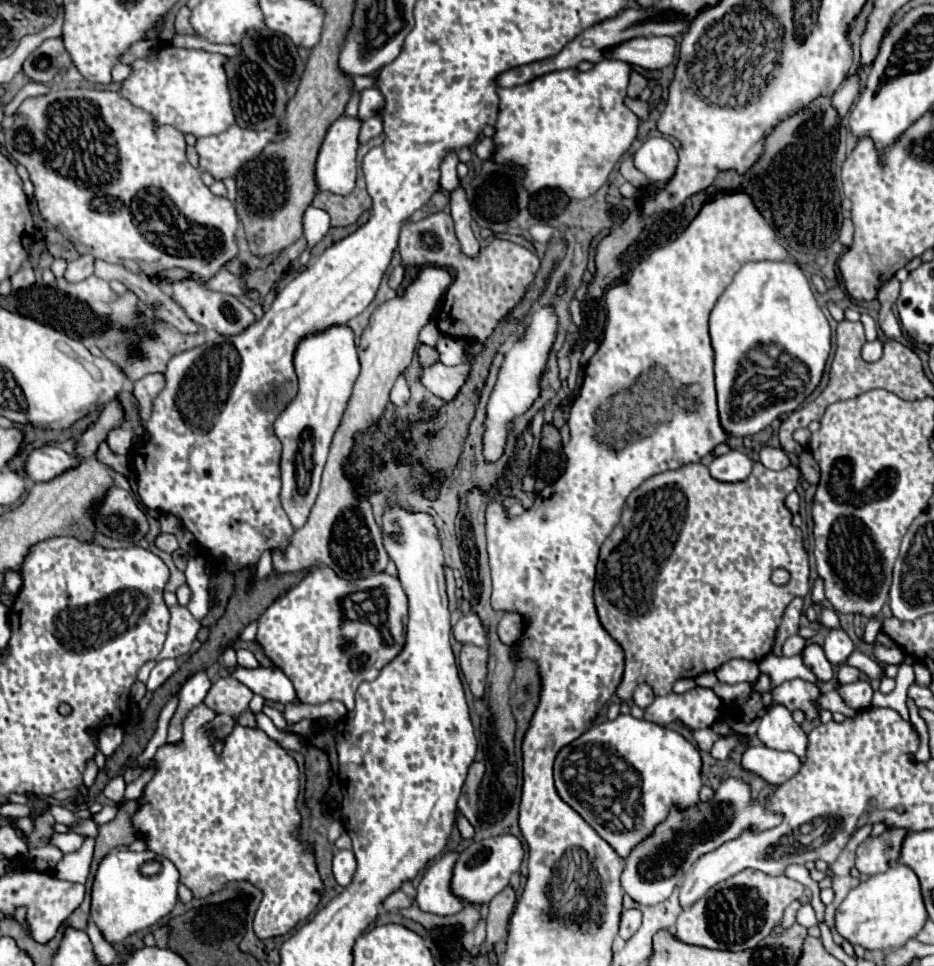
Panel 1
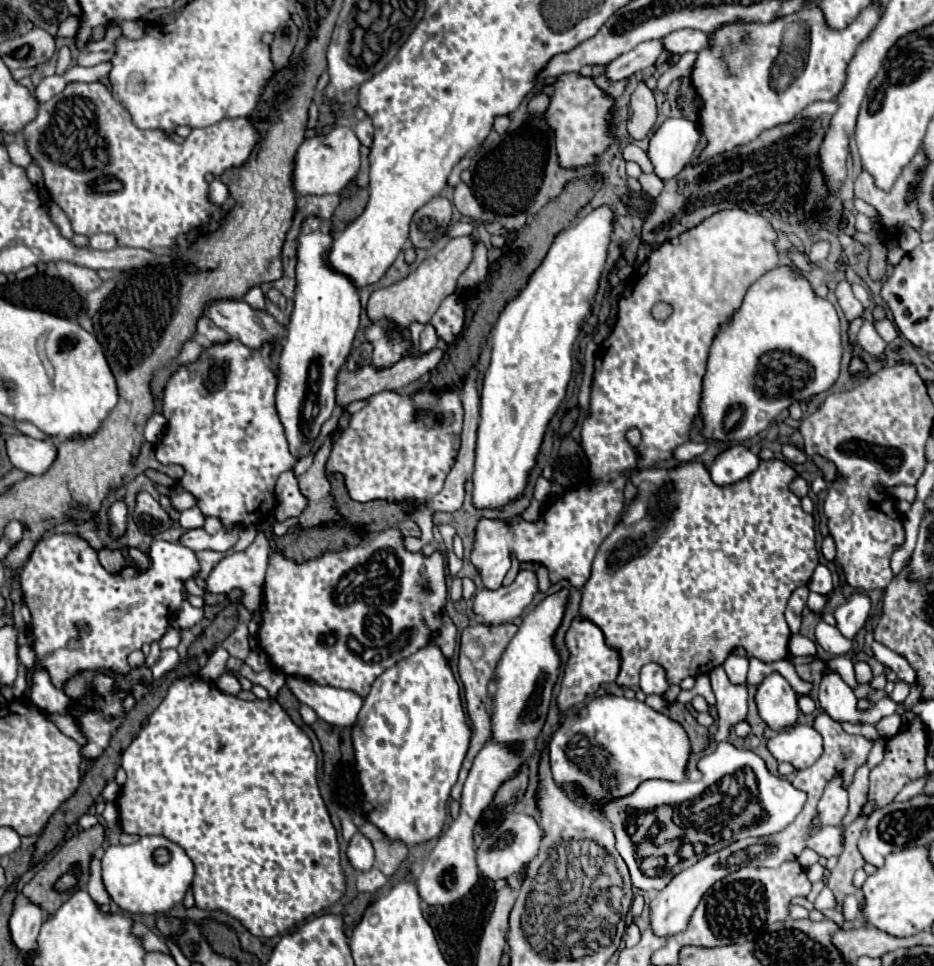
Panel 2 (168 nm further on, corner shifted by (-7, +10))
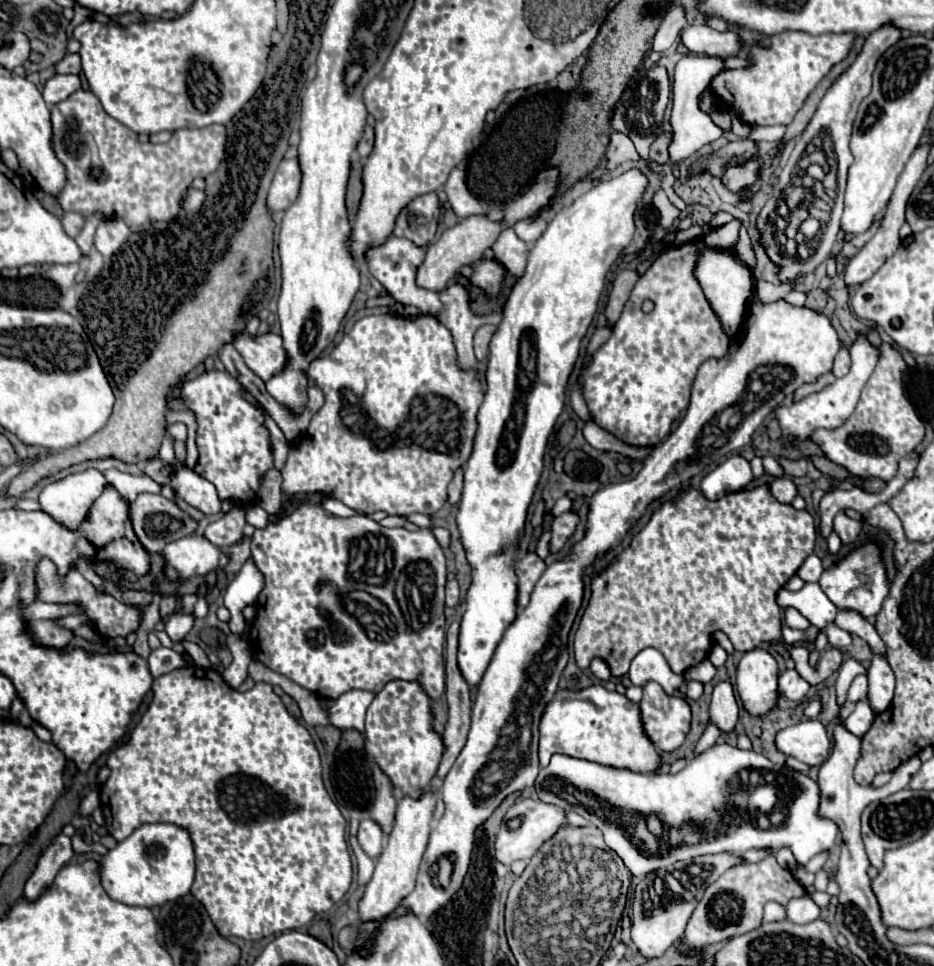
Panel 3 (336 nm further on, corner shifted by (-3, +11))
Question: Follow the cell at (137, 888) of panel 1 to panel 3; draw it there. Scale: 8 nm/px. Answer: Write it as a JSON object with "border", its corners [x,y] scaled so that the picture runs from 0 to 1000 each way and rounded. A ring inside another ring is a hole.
{"border":[[[184,852],[148,856],[109,887],[109,918],[118,931],[133,937],[167,939],[197,929],[208,912],[208,875],[201,858]]]}

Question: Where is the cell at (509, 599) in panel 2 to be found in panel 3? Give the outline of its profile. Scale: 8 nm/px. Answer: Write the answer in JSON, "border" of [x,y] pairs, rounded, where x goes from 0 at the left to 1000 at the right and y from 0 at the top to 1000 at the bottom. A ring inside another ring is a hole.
{"border":[[[565,572],[561,579],[557,579],[550,585],[550,591],[555,595],[555,626],[563,628],[567,622],[567,614],[574,606],[574,601],[578,599],[578,595],[582,593],[585,583],[574,575],[574,572]]]}

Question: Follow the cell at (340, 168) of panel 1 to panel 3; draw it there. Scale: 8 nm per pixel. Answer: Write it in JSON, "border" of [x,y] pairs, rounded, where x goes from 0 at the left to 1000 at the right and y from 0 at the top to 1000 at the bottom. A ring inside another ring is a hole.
{"border":[[[304,165],[291,185],[291,192],[287,196],[287,206],[285,206],[285,214],[289,216],[289,220],[298,220],[308,216],[321,198],[321,173],[319,173],[319,165]]]}

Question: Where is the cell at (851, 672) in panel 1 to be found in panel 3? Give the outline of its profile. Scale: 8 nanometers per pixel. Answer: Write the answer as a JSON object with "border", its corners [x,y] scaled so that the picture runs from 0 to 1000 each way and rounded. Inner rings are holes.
{"border":[[[919,699],[919,701],[912,705],[912,709],[910,709],[910,715],[908,715],[908,726],[919,728],[919,726],[927,724],[927,717],[929,717],[927,699]]]}

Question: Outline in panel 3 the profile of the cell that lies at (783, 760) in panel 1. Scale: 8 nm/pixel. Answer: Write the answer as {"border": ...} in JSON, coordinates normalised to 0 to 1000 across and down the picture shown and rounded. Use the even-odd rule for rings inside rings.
{"border":[[[859,744],[831,761],[831,773],[865,792],[880,792],[889,782],[891,767],[884,753],[874,744]]]}

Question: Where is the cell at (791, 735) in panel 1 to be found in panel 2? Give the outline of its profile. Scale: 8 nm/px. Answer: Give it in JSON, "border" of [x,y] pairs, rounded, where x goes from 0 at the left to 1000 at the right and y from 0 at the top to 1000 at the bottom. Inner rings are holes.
{"border":[[[833,696],[824,698],[816,704],[816,708],[812,708],[809,731],[814,743],[827,756],[839,756],[854,747],[857,735],[852,729],[852,716]]]}

